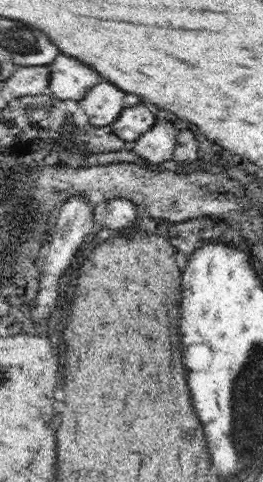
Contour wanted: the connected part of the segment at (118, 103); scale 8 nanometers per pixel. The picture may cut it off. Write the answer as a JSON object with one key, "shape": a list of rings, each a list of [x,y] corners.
{"shape":[[[100,80],[79,101],[88,116],[87,125],[99,127],[116,121],[123,109],[124,96],[126,93],[121,88],[110,81]]]}

